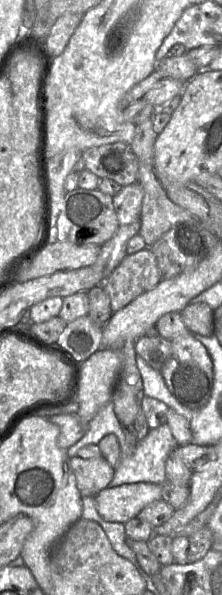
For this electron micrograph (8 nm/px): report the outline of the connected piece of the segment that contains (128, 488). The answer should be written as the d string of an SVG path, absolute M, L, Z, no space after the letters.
M137 482L106 487L94 496L99 515L108 522L126 523L142 509L162 499L161 485Z

